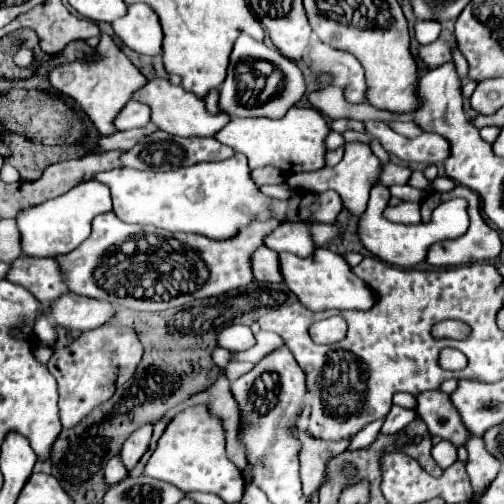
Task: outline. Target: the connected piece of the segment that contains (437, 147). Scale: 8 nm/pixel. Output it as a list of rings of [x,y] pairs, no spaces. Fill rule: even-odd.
[[[365,121],[363,125],[371,137],[377,137],[381,141],[383,149],[389,155],[395,155],[401,161],[429,165],[441,163],[449,157],[449,141],[437,133],[423,133],[421,137],[407,139],[381,121]]]

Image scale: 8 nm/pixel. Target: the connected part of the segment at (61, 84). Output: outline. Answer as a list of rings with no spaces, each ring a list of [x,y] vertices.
[[[103,33],[97,53],[91,61],[73,61],[59,65],[49,71],[49,81],[57,91],[73,97],[81,105],[81,109],[89,115],[89,119],[95,123],[101,135],[113,135],[117,133],[117,129],[113,129],[117,113],[121,113],[121,109],[133,97],[133,93],[141,89],[141,85],[145,85],[147,77],[127,59],[127,55],[113,41],[113,37]]]

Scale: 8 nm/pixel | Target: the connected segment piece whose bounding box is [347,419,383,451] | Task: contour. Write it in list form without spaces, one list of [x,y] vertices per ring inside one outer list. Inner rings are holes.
[[[379,419],[379,421],[373,421],[373,423],[369,423],[367,425],[367,429],[365,431],[361,431],[359,435],[355,435],[353,439],[351,439],[351,443],[349,443],[349,447],[347,447],[347,451],[357,451],[357,449],[367,449],[375,439],[377,439],[377,435],[379,435],[379,429],[381,429],[381,425],[383,425],[383,421]]]

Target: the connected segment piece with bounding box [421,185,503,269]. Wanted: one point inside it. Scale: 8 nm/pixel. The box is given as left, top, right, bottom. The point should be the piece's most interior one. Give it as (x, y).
(481, 243)

